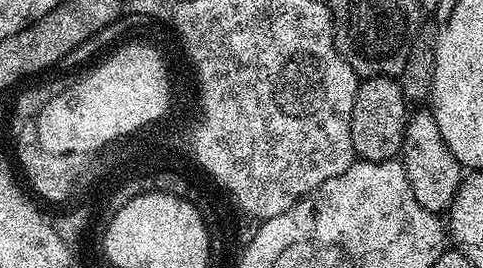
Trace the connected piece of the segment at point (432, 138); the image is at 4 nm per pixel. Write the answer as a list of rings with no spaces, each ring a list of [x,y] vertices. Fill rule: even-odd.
[[[418,109],[422,110],[416,111],[415,114],[413,111],[407,117],[400,161],[418,203],[428,208],[428,212],[441,215],[449,211],[458,194],[464,177],[464,168],[456,160],[456,156],[452,156],[448,144],[444,144],[444,136],[440,136],[440,127],[436,125],[434,115],[429,109]]]

